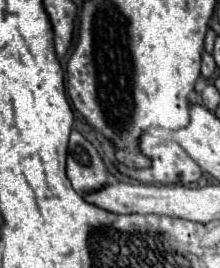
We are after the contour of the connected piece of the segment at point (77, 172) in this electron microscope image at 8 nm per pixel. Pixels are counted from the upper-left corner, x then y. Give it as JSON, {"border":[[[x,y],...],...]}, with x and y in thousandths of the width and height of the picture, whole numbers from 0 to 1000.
{"border":[[[350,485],[323,493],[305,567],[305,664],[359,724],[450,709],[486,679],[486,627],[414,530]]]}

